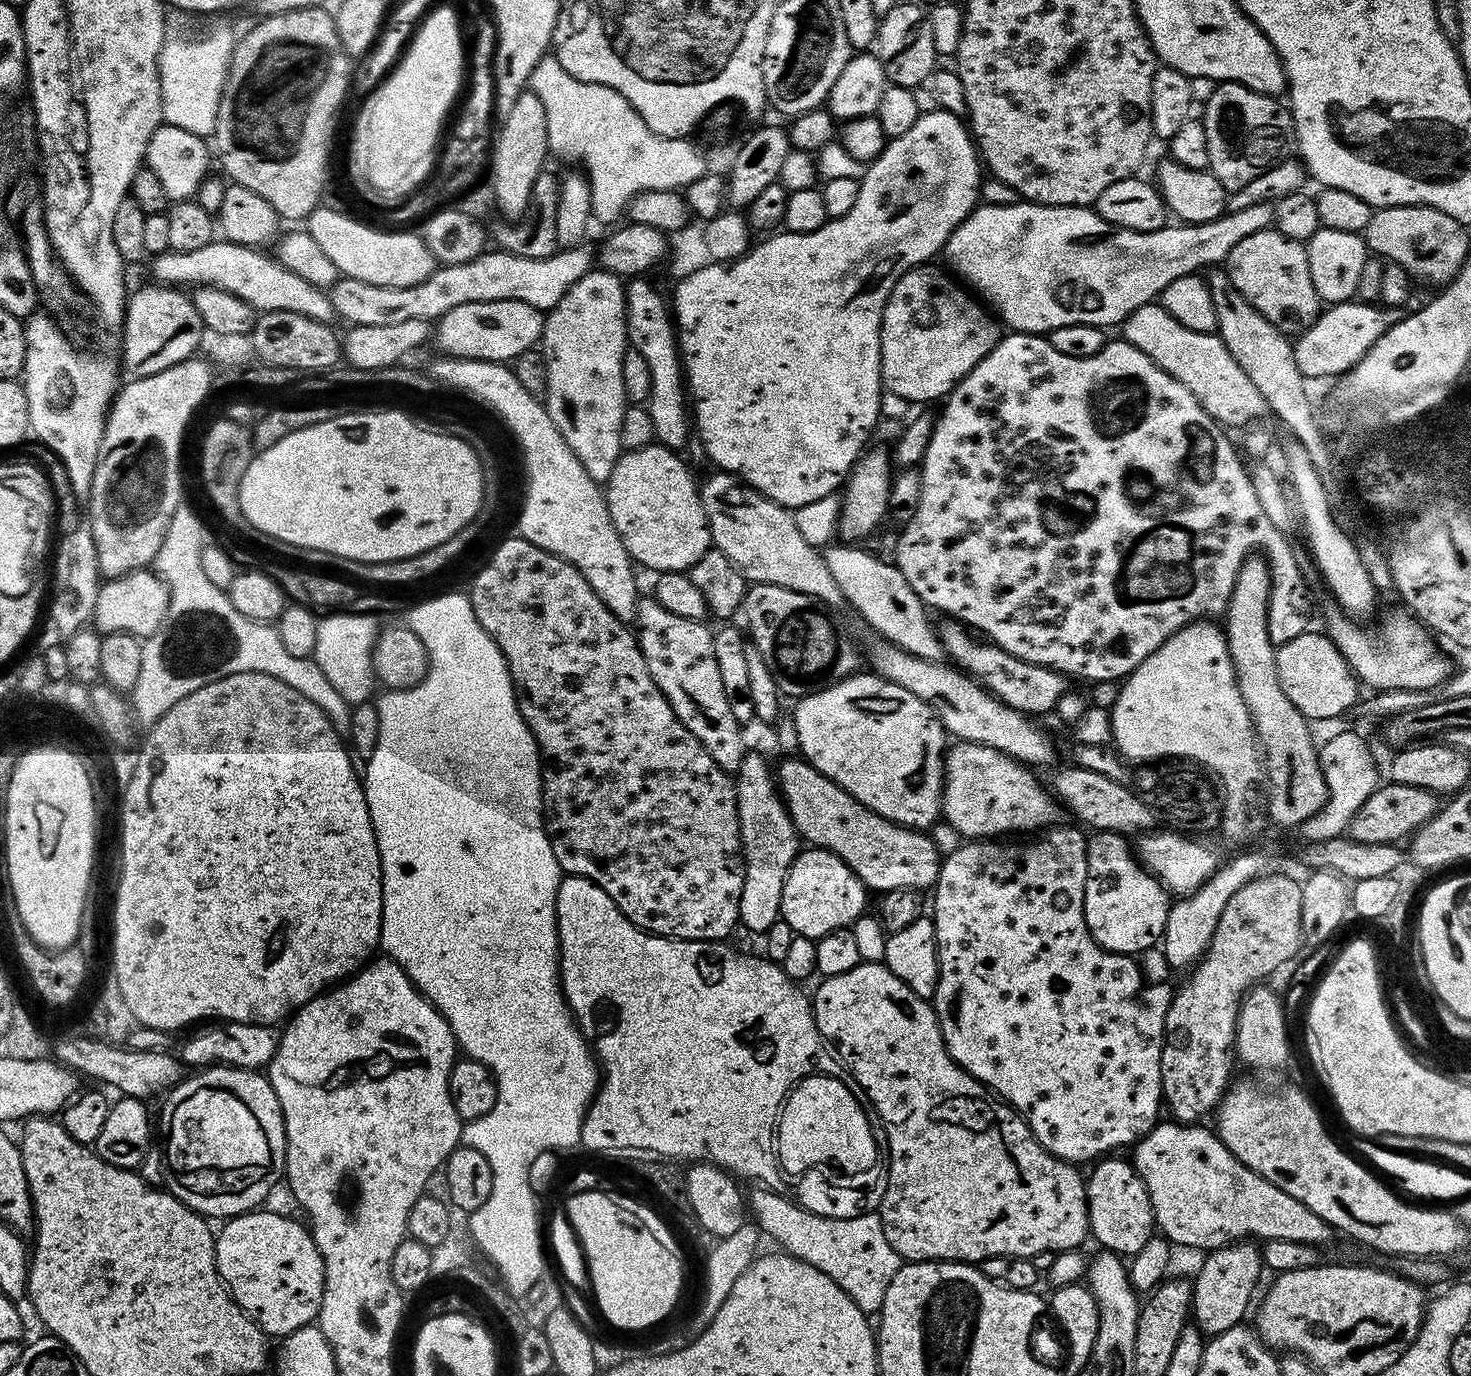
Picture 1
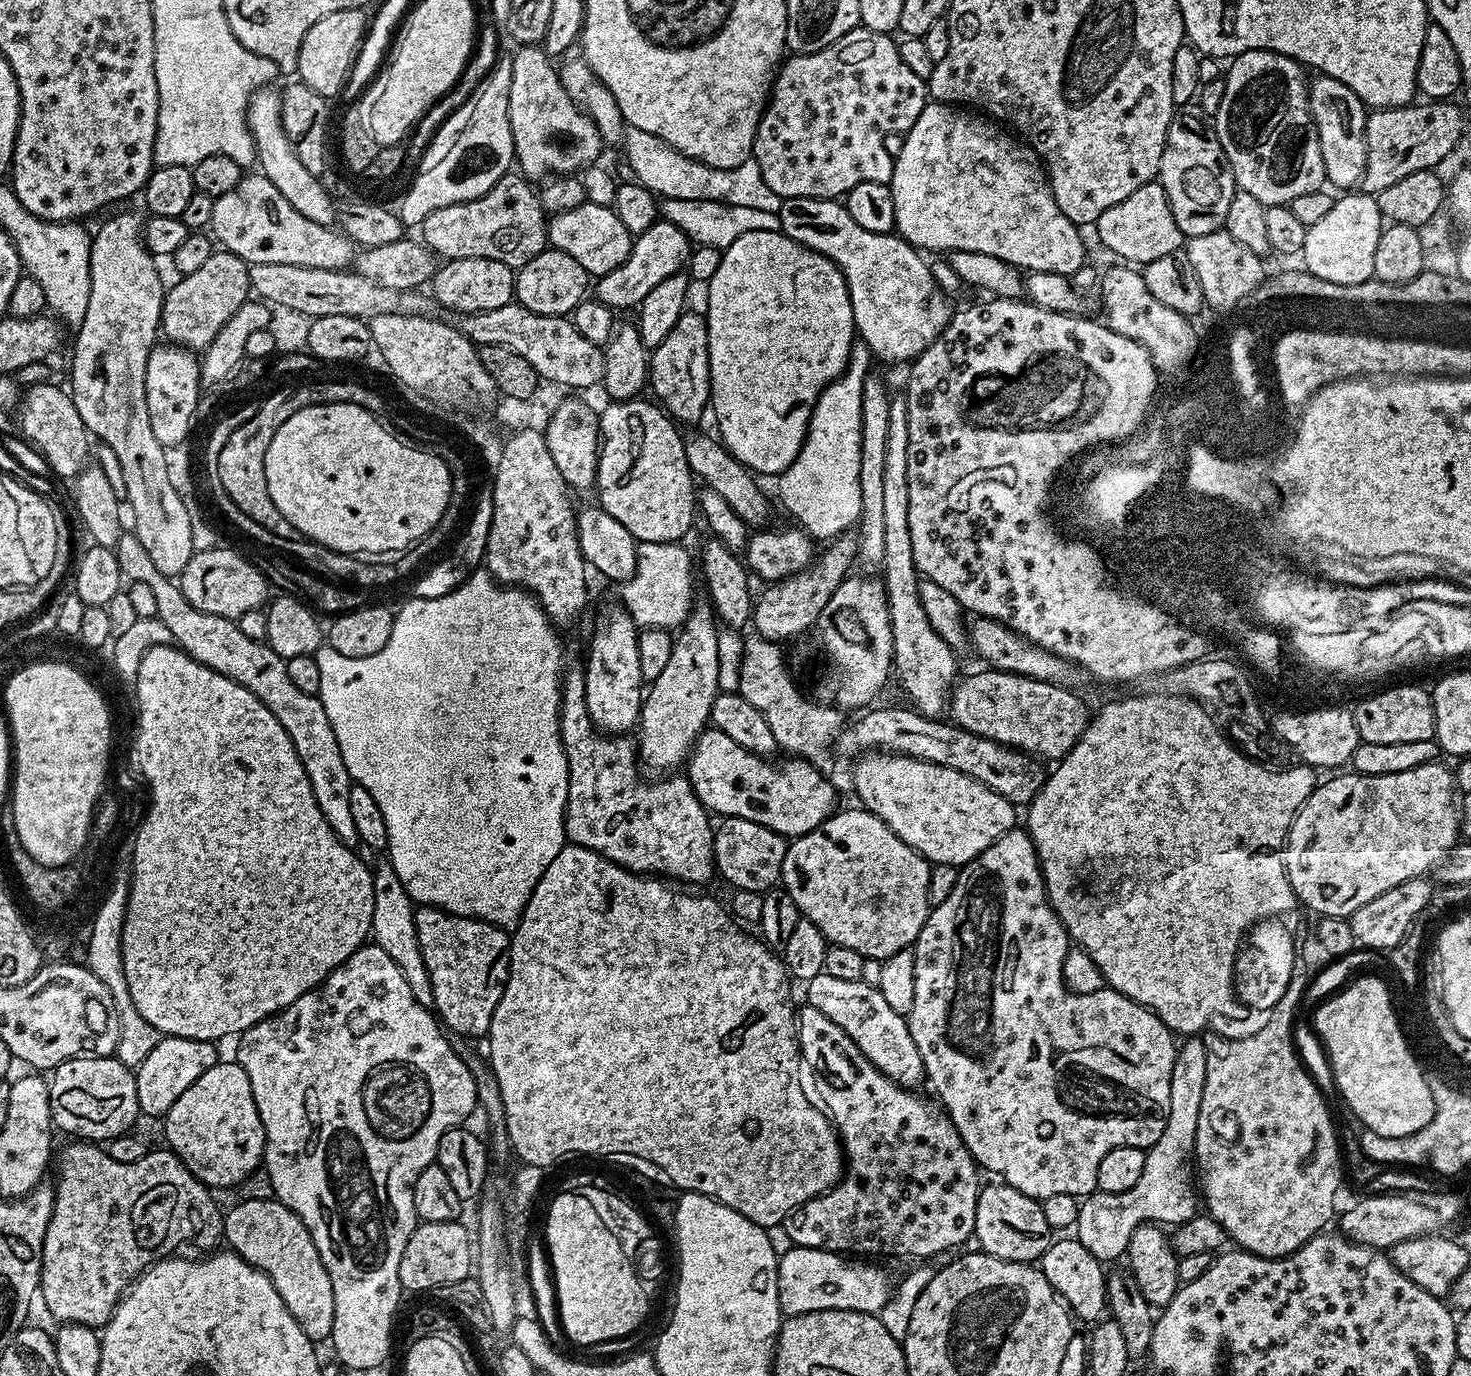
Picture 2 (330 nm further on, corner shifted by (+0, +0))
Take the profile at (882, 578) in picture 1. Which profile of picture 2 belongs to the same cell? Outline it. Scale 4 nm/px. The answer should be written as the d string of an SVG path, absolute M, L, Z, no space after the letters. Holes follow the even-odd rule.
M690 430L684 436L684 449L686 450L686 458L688 468L691 469L693 475L705 487L717 491L722 498L729 503L730 508L743 521L746 521L750 528L763 527L768 521L770 508L768 500L761 488L758 486L757 480L744 464L738 461L729 454L726 447L720 443L717 437L712 437L708 434L694 432L698 430Z

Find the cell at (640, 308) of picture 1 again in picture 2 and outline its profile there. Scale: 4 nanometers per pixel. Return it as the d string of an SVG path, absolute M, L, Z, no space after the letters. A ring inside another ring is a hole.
M579 204L574 206L574 210L555 213L547 221L547 243L570 254L570 258L574 258L574 262L578 262L578 266L582 266L582 270L586 270L592 278L618 270L618 266L622 266L630 254L633 239L633 233L622 226L622 218L618 218L614 209L597 204Z

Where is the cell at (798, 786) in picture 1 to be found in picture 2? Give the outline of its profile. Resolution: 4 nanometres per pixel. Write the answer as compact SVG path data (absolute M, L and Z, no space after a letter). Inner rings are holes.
M708 726L692 745L691 753L686 761L686 775L688 781L692 783L692 789L696 791L696 797L703 802L709 813L716 815L717 812L717 817L720 818L726 816L746 818L750 822L758 822L762 826L774 830L779 836L795 838L814 831L823 820L827 820L832 815L837 807L836 788L831 784L832 780L814 767L810 761L803 758L786 759L790 760L772 765L771 759L738 746L738 742L734 742L734 738Z

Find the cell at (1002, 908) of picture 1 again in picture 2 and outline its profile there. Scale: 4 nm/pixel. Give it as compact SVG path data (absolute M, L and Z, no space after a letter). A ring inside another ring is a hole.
M1013 830L1002 834L1002 838L998 838L990 846L986 846L986 850L982 850L982 854L978 854L978 858L974 858L969 864L963 865L959 869L958 882L954 882L954 890L950 890L950 898L946 898L946 902L935 905L929 911L926 922L922 926L914 945L916 953L914 958L914 1006L906 1019L910 1034L914 1038L914 1046L918 1046L918 1054L922 1054L927 1083L929 1085L932 1083L932 1088L936 1091L937 1096L935 1096L935 1099L948 1113L948 1117L952 1120L952 1125L958 1130L966 1150L970 1150L970 1154L975 1158L977 1165L985 1173L987 1173L986 1171L993 1172L996 1175L993 1177L999 1178L1003 1183L1014 1186L1014 1190L1018 1190L1022 1194L1039 1201L1044 1201L1056 1194L1066 1194L1077 1198L1092 1195L1093 1192L1097 1191L1098 1162L1102 1162L1102 1158L1106 1158L1106 1154L1110 1154L1110 1150L1114 1150L1118 1146L1134 1146L1135 1148L1147 1150L1154 1146L1154 1142L1158 1142L1158 1138L1162 1138L1162 1130L1166 1130L1166 1118L1170 1114L1170 1074L1174 1071L1174 1058L1178 1047L1177 1041L1172 1041L1175 1040L1173 1032L1160 1021L1156 1013L1150 1011L1149 1008L1144 1008L1138 1002L1126 998L1120 992L1115 992L1113 988L1106 986L1102 990L1094 990L1094 994L1074 994L1069 990L1064 985L1064 979L1062 978L1062 962L1066 958L1069 947L1070 937L1068 931L1064 929L1064 923L1060 921L1059 914L1052 909L1052 904L1048 901L1048 891L1044 888L1044 876L1040 873L1040 859L1036 853L1036 847L1032 837L1024 830Z

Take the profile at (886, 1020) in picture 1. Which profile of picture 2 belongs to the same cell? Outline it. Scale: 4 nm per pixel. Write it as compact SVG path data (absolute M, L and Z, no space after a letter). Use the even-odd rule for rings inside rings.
M822 971L807 981L806 988L806 1003L814 1006L814 1010L822 1010L834 1026L842 1026L842 1030L854 1038L854 1046L858 1046L858 1050L862 1050L862 1054L866 1054L868 1061L886 1074L886 1078L913 1090L919 1089L920 1083L925 1083L922 1054L918 1054L918 1046L914 1046L907 1019L889 1006L879 987L868 985L863 980L846 982L842 978L830 978L830 974Z

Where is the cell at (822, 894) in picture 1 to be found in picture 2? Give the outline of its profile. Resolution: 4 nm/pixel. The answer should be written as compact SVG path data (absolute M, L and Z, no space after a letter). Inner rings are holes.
M855 806L849 812L833 811L812 832L795 837L788 845L788 853L780 871L782 886L794 898L803 919L814 922L829 942L850 946L870 959L885 960L898 950L912 948L930 911L928 887L931 867L882 818L863 807Z

